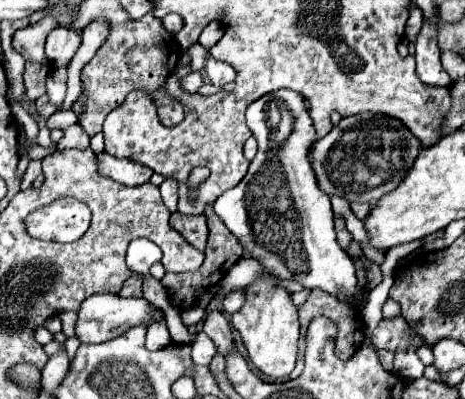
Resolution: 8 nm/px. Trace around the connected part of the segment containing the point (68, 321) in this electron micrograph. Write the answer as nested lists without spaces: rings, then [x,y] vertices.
[[[65,311],[65,313],[61,313],[59,315],[59,319],[61,319],[61,323],[63,323],[63,333],[67,335],[67,337],[73,337],[75,333],[75,319],[77,319],[77,313],[75,311]]]

